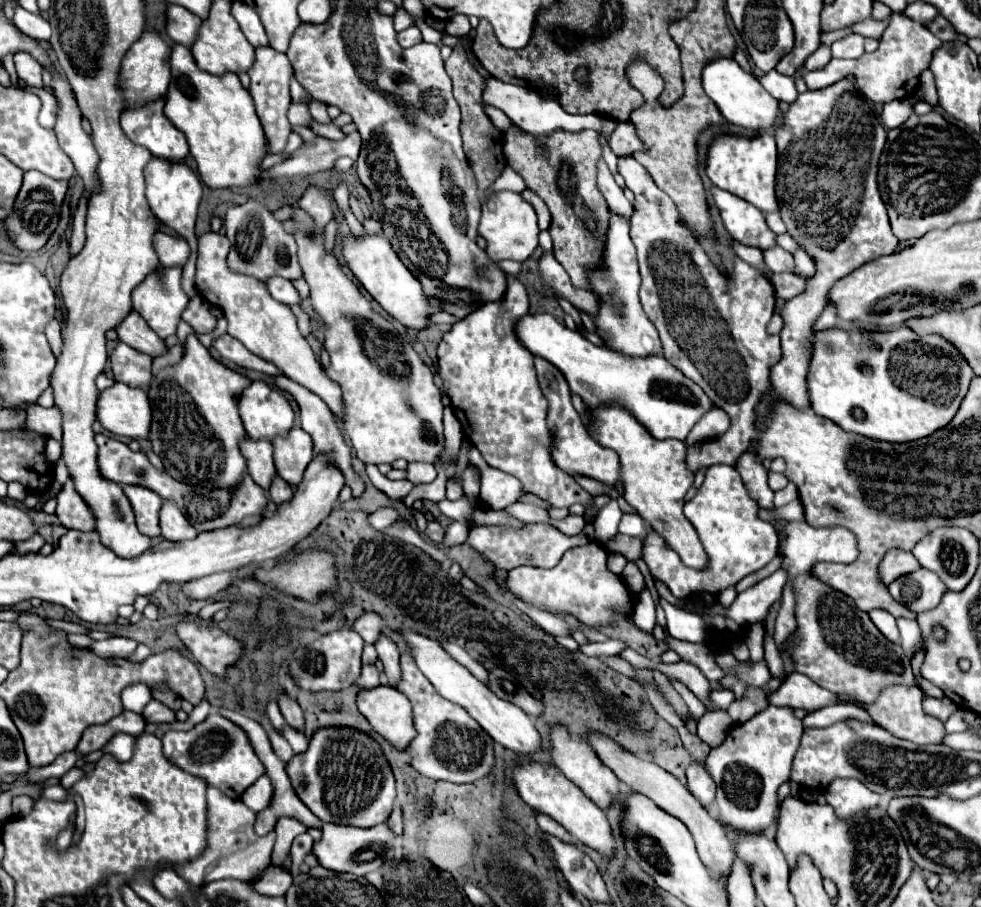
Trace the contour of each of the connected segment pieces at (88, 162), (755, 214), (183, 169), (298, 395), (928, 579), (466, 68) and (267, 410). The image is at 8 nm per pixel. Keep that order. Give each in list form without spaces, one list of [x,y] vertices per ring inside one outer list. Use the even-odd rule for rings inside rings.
[[[53,70],[51,88],[59,100],[59,120],[55,124],[55,132],[61,148],[69,154],[75,164],[77,174],[83,178],[87,186],[87,196],[91,196],[97,188],[95,168],[97,168],[97,152],[93,148],[91,136],[81,128],[81,112],[75,102],[75,94],[67,82],[63,82]]]
[[[713,188],[713,196],[725,228],[737,242],[761,250],[777,246],[775,232],[769,230],[765,216],[753,204],[719,188]]]
[[[153,158],[145,168],[145,180],[147,180],[147,200],[153,210],[153,214],[169,228],[179,232],[187,240],[191,248],[191,256],[183,267],[181,285],[189,298],[198,292],[195,287],[195,272],[197,260],[197,237],[195,236],[195,218],[197,218],[197,206],[203,196],[203,186],[199,176],[185,164],[185,162],[169,162],[161,158]]]
[[[277,374],[277,376],[273,376],[273,380],[275,380],[275,386],[277,386],[277,388],[289,392],[289,394],[295,398],[295,402],[299,404],[299,410],[301,410],[301,428],[313,438],[315,454],[319,454],[319,452],[329,454],[329,460],[333,460],[333,462],[341,468],[341,472],[345,474],[345,482],[353,488],[353,496],[359,496],[359,494],[363,492],[363,482],[361,482],[361,478],[357,478],[357,474],[355,474],[353,468],[351,468],[351,448],[349,448],[349,444],[345,442],[345,436],[343,436],[343,432],[339,430],[339,422],[337,422],[337,418],[333,416],[333,412],[327,408],[327,404],[325,404],[319,396],[315,396],[315,394],[309,392],[307,388],[295,384],[295,382],[289,380],[287,376]]]
[[[919,568],[913,574],[899,576],[889,586],[891,596],[903,606],[911,608],[911,612],[919,614],[935,608],[941,602],[943,592],[947,592],[945,584],[935,576],[935,572],[927,568]]]
[[[455,46],[453,54],[445,60],[445,70],[453,80],[453,96],[461,108],[461,136],[463,136],[463,148],[467,154],[467,160],[475,172],[477,178],[477,186],[479,190],[487,190],[493,186],[495,178],[501,174],[503,166],[505,166],[505,154],[503,154],[503,136],[495,130],[495,126],[491,124],[491,120],[487,118],[487,114],[483,112],[483,100],[481,100],[481,92],[483,92],[483,78],[479,76],[479,72],[469,64],[467,54],[463,50],[463,46]]]
[[[255,380],[241,394],[239,414],[253,440],[263,438],[273,442],[277,436],[287,436],[293,428],[293,408],[289,400],[261,380]]]

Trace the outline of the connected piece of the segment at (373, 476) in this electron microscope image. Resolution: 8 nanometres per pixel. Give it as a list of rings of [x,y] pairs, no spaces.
[[[367,464],[367,476],[375,488],[379,488],[381,492],[385,492],[389,498],[395,498],[395,500],[405,498],[413,488],[413,484],[409,480],[389,480],[387,476],[383,476],[377,470],[375,464]]]

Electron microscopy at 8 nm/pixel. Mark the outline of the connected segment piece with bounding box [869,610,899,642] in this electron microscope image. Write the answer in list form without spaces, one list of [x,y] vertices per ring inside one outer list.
[[[871,610],[869,618],[883,632],[883,636],[887,636],[891,642],[899,642],[899,630],[897,630],[897,624],[895,624],[895,618],[889,612]]]

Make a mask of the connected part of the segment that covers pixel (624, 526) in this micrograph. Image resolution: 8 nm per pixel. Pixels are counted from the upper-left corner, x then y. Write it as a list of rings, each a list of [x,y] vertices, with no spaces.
[[[623,514],[621,522],[619,522],[621,534],[645,534],[645,530],[649,530],[649,528],[637,514]]]

